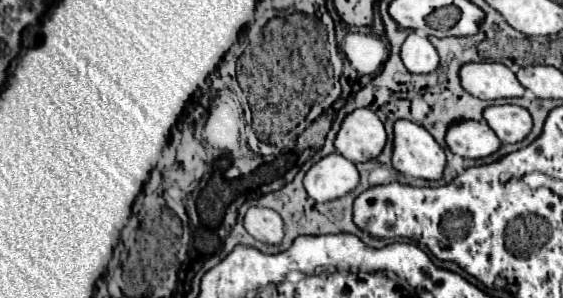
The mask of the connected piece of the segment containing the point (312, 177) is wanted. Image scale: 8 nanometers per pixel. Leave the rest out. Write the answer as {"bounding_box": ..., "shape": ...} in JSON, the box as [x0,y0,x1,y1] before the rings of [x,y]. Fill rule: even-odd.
{"bounding_box":[303,153,359,203],"shape":[[[329,153],[319,159],[305,173],[303,185],[311,199],[325,203],[349,193],[359,183],[359,173],[353,161],[347,161],[339,153]]]}

